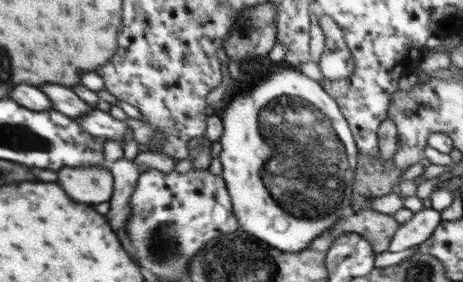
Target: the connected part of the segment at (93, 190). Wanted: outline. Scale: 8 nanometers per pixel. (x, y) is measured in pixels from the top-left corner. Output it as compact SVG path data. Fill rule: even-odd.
M84 165L62 168L58 182L74 202L100 204L113 195L113 176L108 165Z

